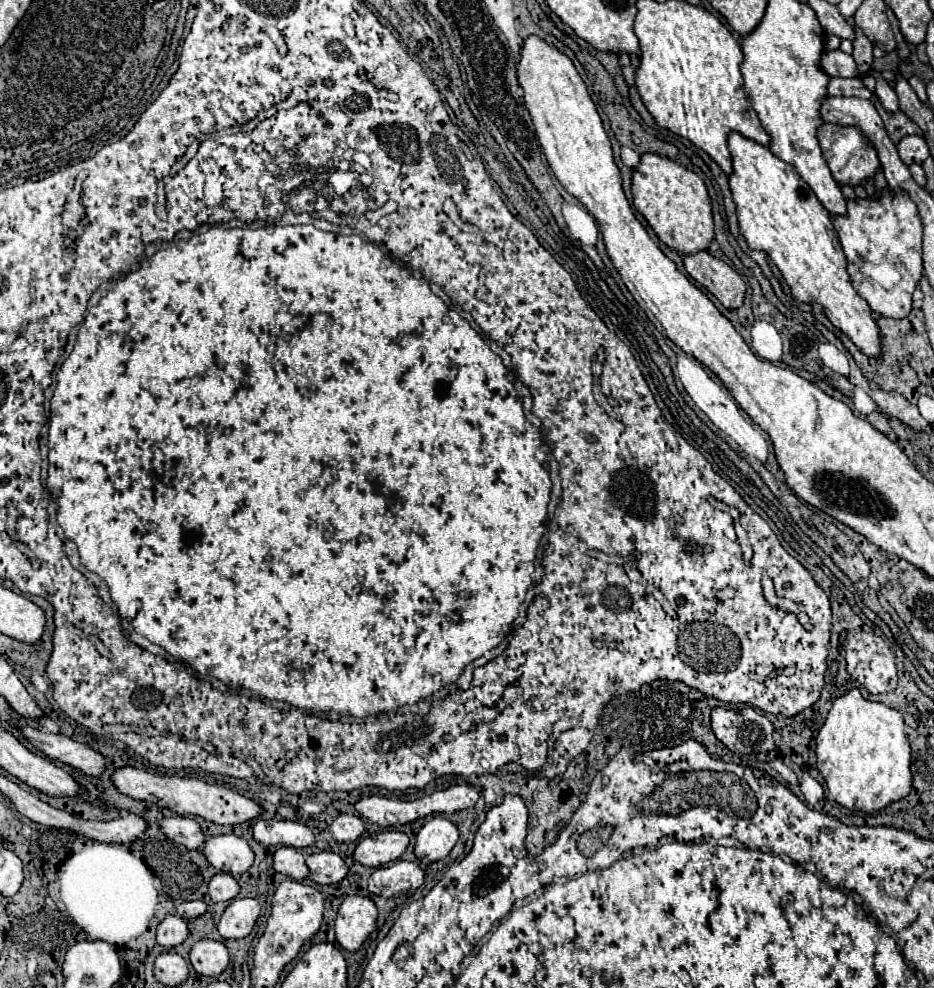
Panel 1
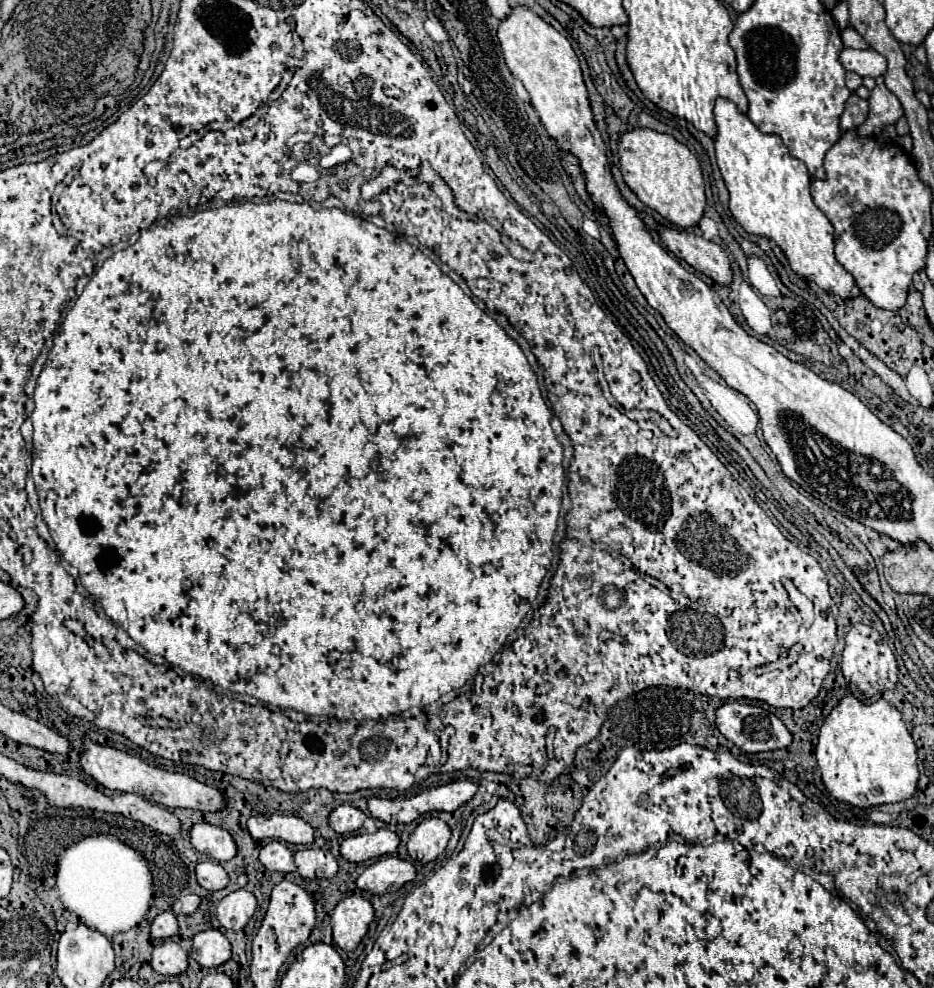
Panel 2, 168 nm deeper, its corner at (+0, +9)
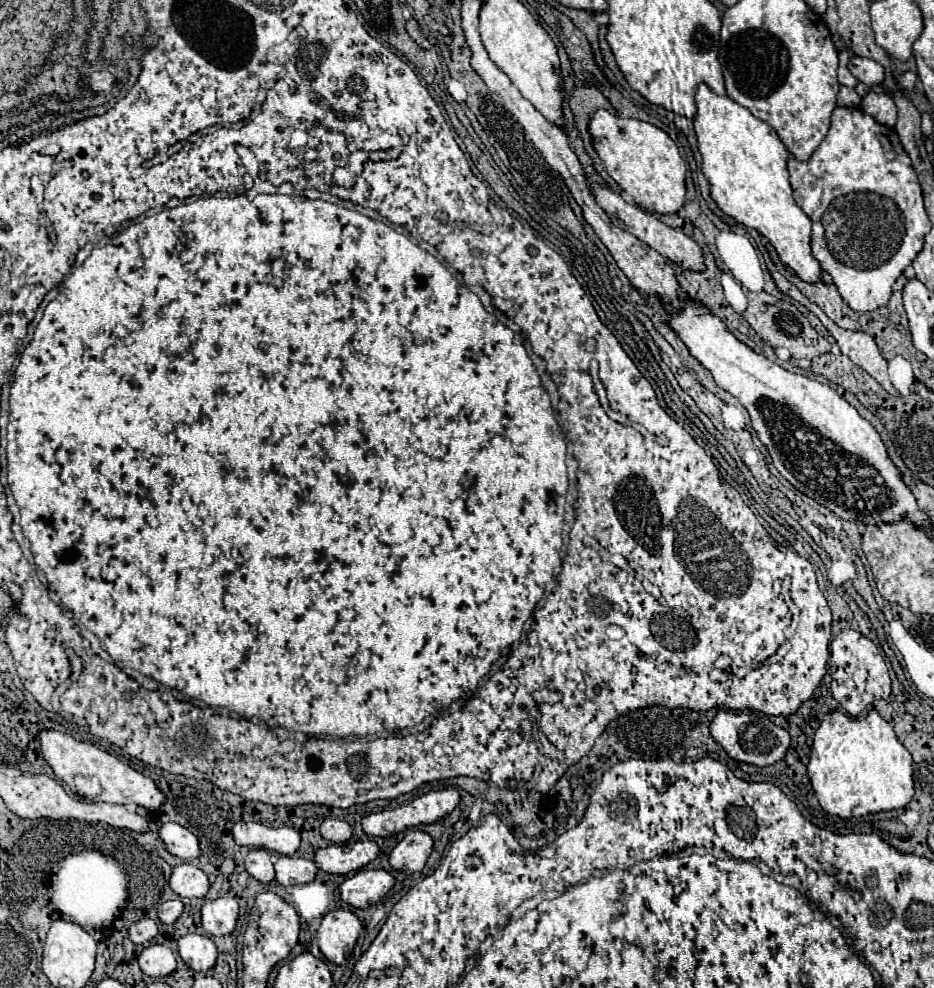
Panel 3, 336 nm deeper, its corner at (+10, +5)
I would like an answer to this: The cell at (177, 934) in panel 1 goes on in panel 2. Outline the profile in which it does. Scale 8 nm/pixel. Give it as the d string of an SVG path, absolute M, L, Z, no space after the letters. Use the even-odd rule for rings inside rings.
M162 912L154 918L152 922L152 938L170 938L178 932L178 922L176 922L176 916L174 912Z

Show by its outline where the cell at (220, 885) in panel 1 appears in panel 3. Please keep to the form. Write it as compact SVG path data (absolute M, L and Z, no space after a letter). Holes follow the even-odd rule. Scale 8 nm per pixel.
M180 864L172 868L170 888L182 898L204 898L210 888L210 882L200 868L192 864Z

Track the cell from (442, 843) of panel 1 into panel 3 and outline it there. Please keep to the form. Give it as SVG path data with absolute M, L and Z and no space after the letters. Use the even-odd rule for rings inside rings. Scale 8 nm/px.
M410 830L392 850L390 866L406 874L420 872L432 852L432 846L434 846L434 840L430 838L430 834L422 830Z

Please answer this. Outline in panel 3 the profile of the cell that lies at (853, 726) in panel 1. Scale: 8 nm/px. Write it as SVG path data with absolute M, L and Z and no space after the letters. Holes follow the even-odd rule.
M838 710L828 712L814 734L808 778L820 806L840 818L904 808L914 796L912 756L876 710L862 718Z

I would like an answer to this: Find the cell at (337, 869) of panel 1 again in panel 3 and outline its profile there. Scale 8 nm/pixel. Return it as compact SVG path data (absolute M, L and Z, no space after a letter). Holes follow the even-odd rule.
M280 856L276 860L276 880L282 886L294 886L294 884L308 884L316 878L316 864L308 858L298 856Z

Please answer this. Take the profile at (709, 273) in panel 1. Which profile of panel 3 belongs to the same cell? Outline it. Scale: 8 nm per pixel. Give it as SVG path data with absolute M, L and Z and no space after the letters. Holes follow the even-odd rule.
M598 182L592 184L592 192L596 196L596 202L600 208L604 208L604 212L610 216L610 220L620 226L622 230L634 234L638 240L642 240L644 244L648 244L650 248L654 248L656 252L660 252L664 258L668 258L670 262L678 264L682 270L690 270L690 272L704 272L706 270L706 262L704 262L704 254L702 254L702 248L696 240L692 240L690 236L686 236L682 230L674 230L666 224L662 224L656 216L652 216L650 212L642 210L640 206L636 204L628 204L620 194L612 192L610 188L604 188L600 186Z

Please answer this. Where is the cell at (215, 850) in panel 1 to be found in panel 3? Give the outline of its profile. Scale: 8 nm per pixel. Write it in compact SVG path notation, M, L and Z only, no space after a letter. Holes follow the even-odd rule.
M168 822L160 828L160 840L164 842L166 850L178 858L192 860L202 854L200 840L188 828L184 828L176 822Z

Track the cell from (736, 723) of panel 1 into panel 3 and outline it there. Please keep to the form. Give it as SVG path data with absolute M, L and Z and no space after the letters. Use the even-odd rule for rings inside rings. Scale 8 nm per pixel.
M720 710L716 718L710 724L712 738L726 750L726 754L734 760L756 764L756 766L770 766L784 758L788 746L790 746L790 734L768 720L762 712L750 712L750 714L736 714L728 710Z

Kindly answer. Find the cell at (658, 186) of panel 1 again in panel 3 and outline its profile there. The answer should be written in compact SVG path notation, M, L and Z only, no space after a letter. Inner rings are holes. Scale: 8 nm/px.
M598 110L590 120L590 136L606 172L638 206L658 214L676 214L684 206L686 162L680 158L676 144L666 132L648 122L620 118L606 110Z

